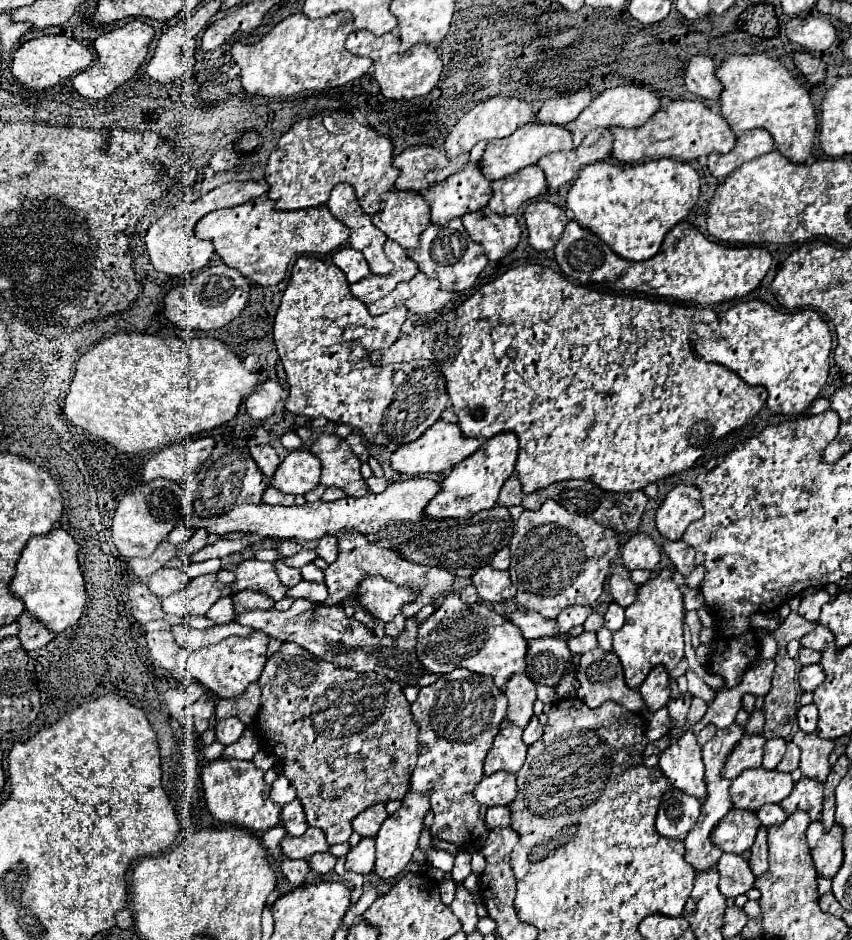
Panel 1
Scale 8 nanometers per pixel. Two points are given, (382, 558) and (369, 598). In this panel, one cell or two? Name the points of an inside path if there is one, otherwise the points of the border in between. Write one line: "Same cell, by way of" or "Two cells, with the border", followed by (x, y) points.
Two cells, with the border (356, 595), (360, 581), (365, 579), (365, 576), (379, 574), (383, 578), (392, 580), (394, 583), (403, 586), (407, 585), (414, 589)

